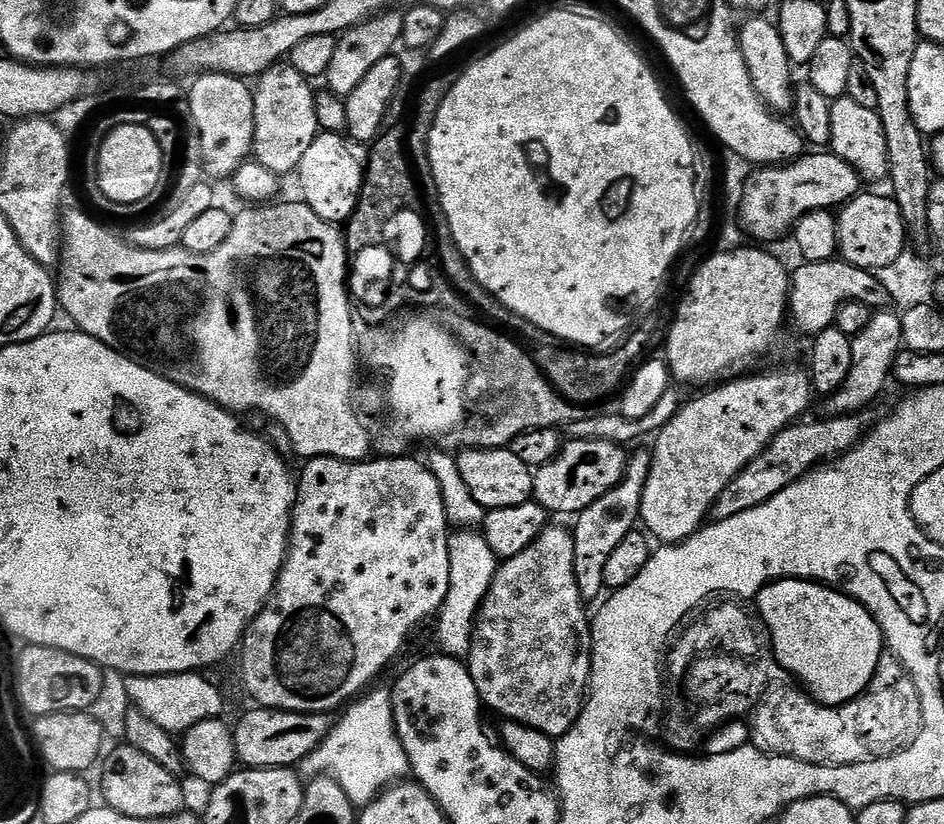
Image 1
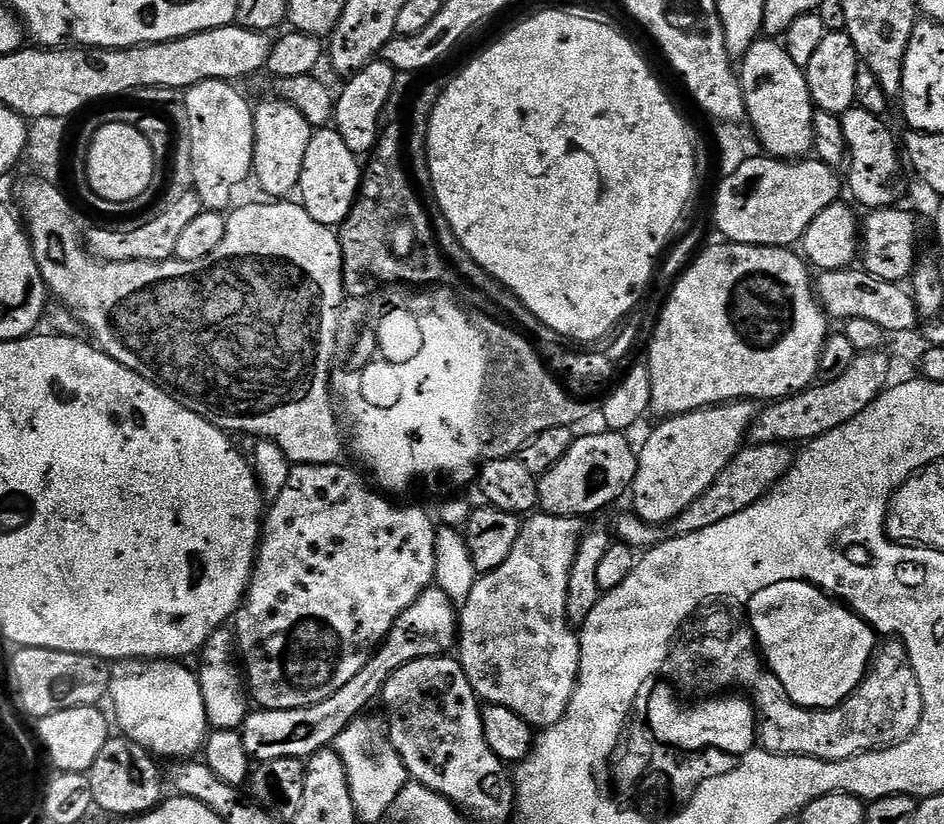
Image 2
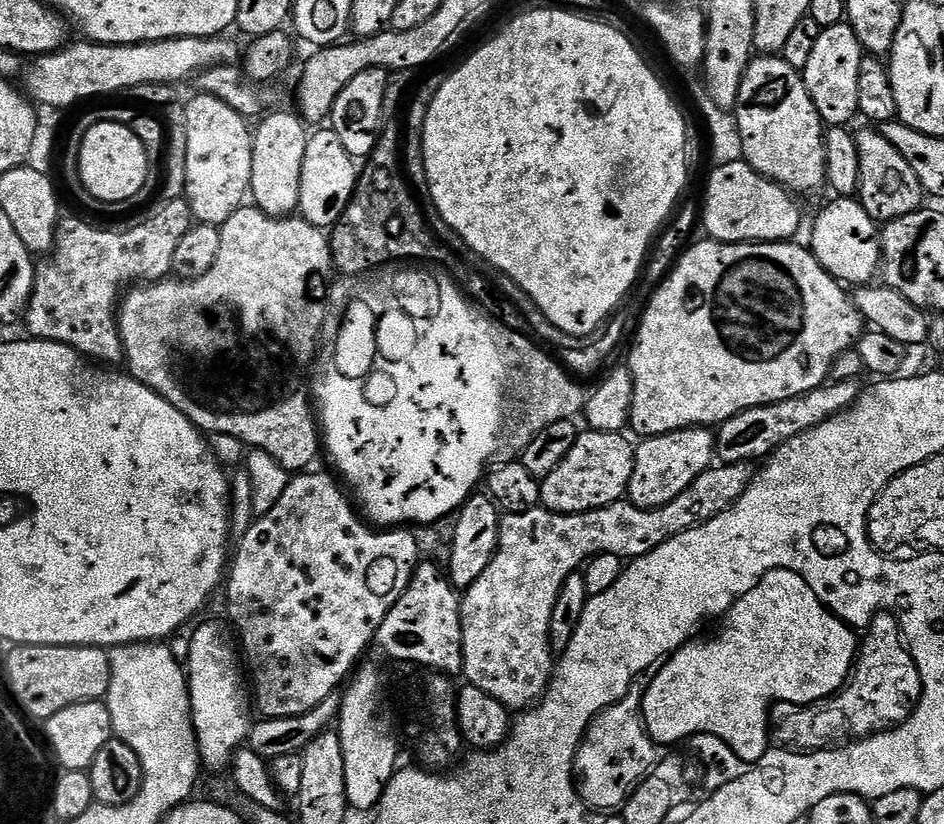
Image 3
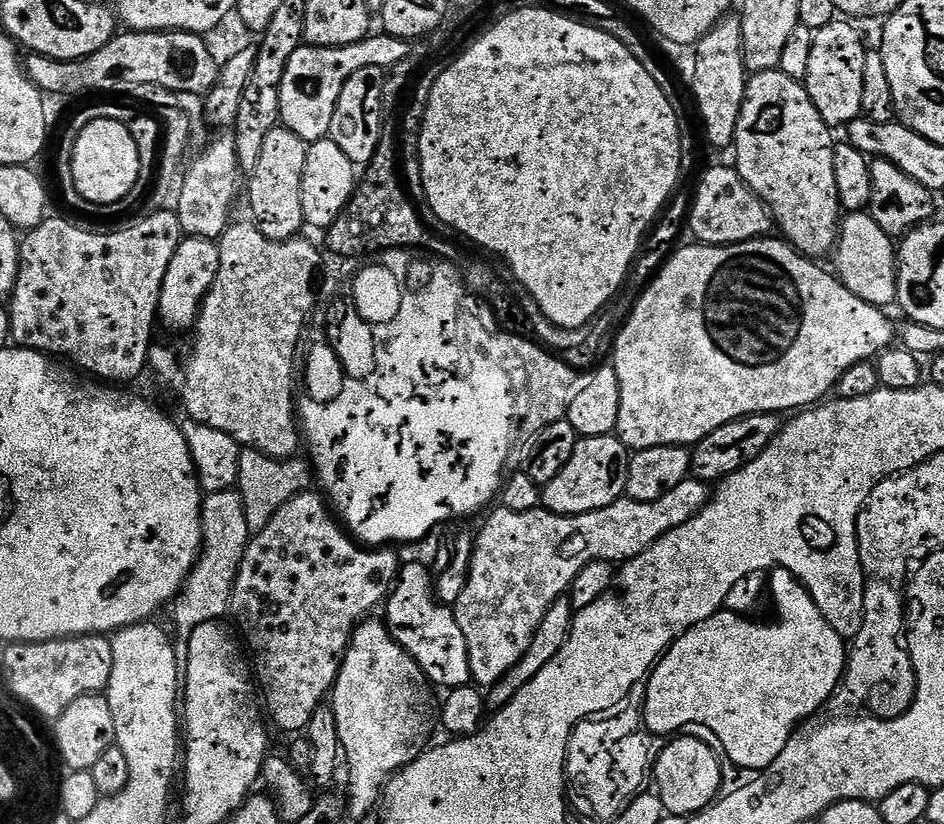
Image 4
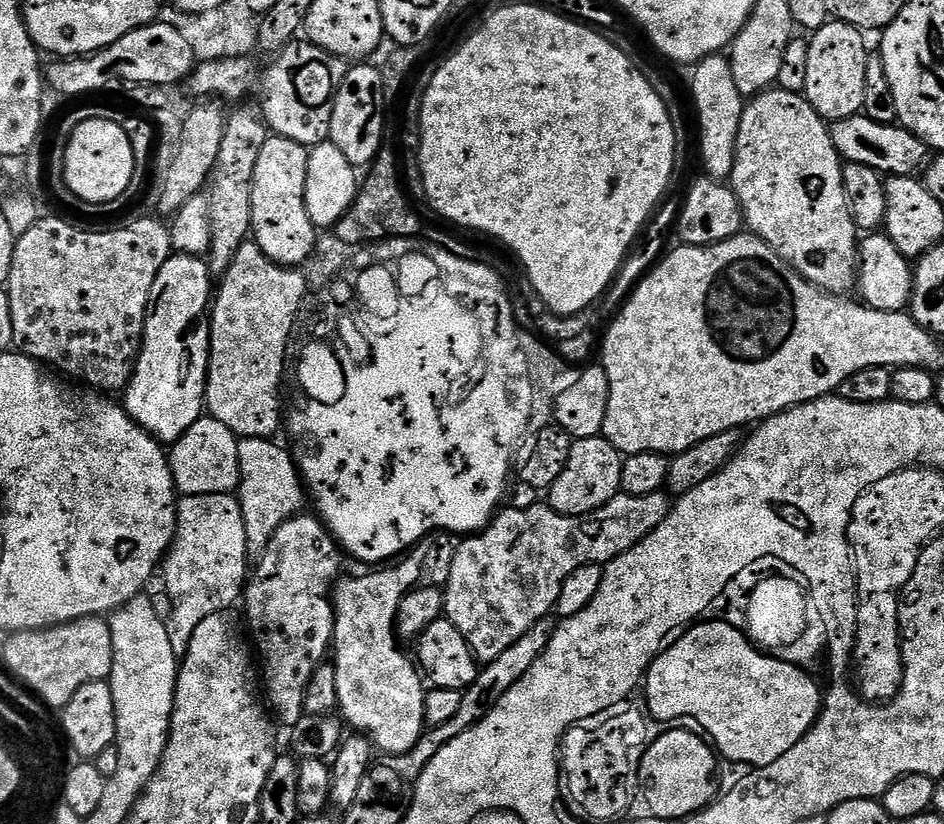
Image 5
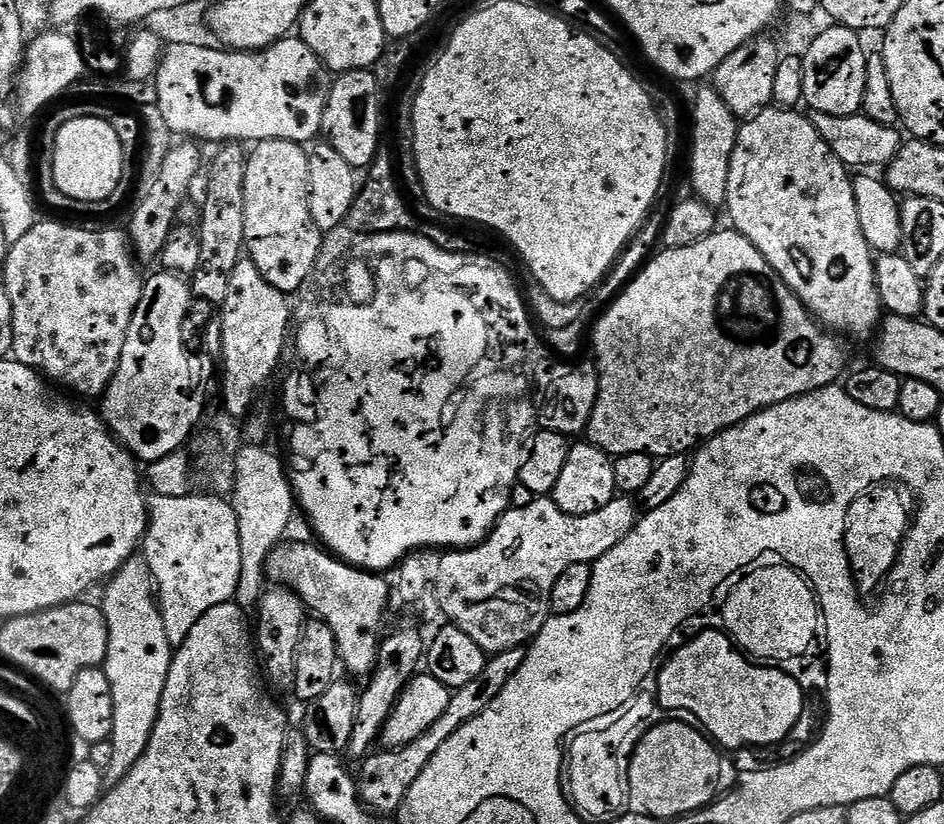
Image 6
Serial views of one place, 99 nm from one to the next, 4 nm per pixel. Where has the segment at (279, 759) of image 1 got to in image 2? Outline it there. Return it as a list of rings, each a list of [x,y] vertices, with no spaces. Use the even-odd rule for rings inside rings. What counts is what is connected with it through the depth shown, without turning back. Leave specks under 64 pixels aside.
[[[438,587],[427,588],[422,595],[416,599],[414,606],[410,606],[394,622],[394,626],[388,631],[388,637],[384,639],[383,644],[372,653],[371,658],[342,686],[342,690],[334,690],[330,698],[318,702],[314,706],[305,708],[295,708],[294,710],[270,710],[269,708],[260,708],[259,710],[249,711],[248,717],[244,720],[242,735],[244,738],[244,749],[248,751],[249,757],[253,761],[263,762],[273,760],[274,758],[298,758],[304,760],[313,756],[318,750],[335,745],[338,734],[350,726],[361,715],[360,712],[372,699],[381,695],[384,683],[406,662],[414,662],[418,658],[430,658],[431,656],[443,656],[451,653],[458,644],[458,608],[453,600]]]

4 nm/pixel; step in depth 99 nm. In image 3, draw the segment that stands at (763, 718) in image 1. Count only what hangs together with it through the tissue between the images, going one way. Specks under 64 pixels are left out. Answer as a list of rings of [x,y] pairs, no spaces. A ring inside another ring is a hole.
[[[885,610],[872,619],[858,644],[858,655],[850,682],[827,702],[807,706],[777,704],[770,713],[770,732],[781,749],[811,752],[824,750],[841,742],[863,740],[877,732],[899,727],[912,717],[924,693],[916,657],[904,649],[900,624],[891,611]]]

